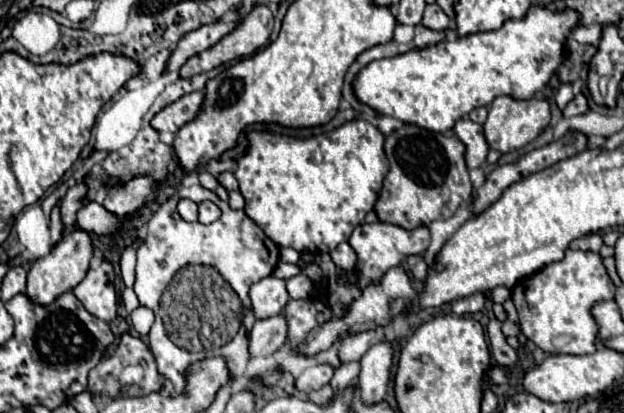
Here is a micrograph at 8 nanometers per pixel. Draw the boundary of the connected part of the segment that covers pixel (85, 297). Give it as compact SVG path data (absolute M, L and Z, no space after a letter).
M103 259L97 269L89 269L85 281L73 289L83 307L103 321L111 321L117 315L117 293L113 287L113 265Z

